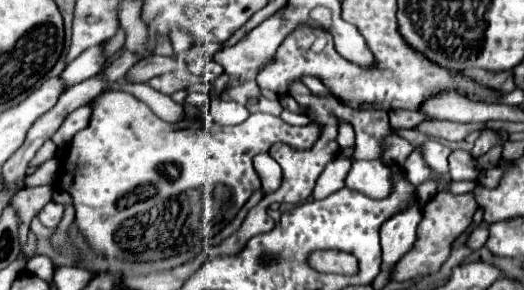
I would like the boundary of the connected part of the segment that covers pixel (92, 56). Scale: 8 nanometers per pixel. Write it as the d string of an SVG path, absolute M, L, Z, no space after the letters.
M100 44L96 48L88 48L80 54L80 58L72 60L64 72L62 72L62 80L66 82L66 86L74 86L74 82L80 82L80 80L86 80L94 74L98 74L104 64L106 64L106 58L104 58L104 46L106 44Z

